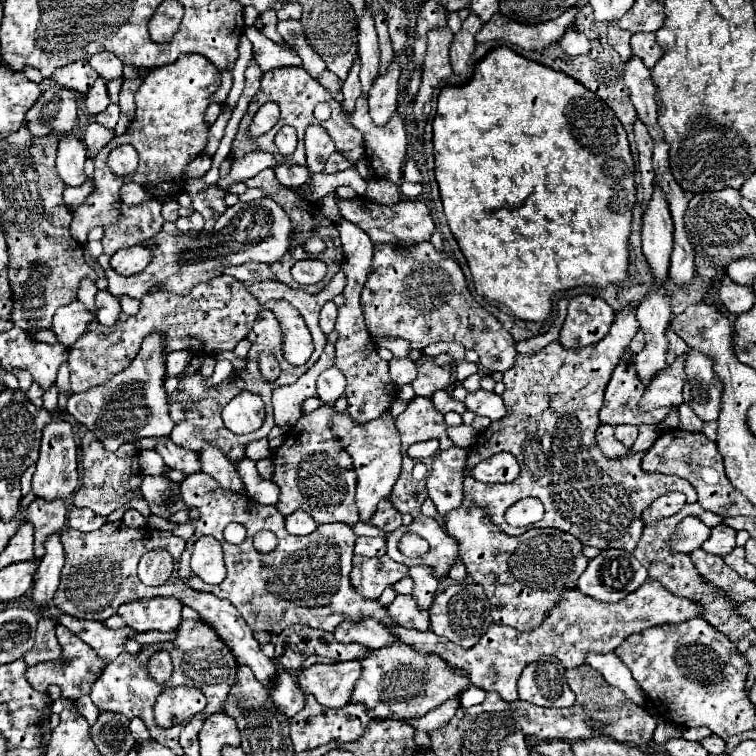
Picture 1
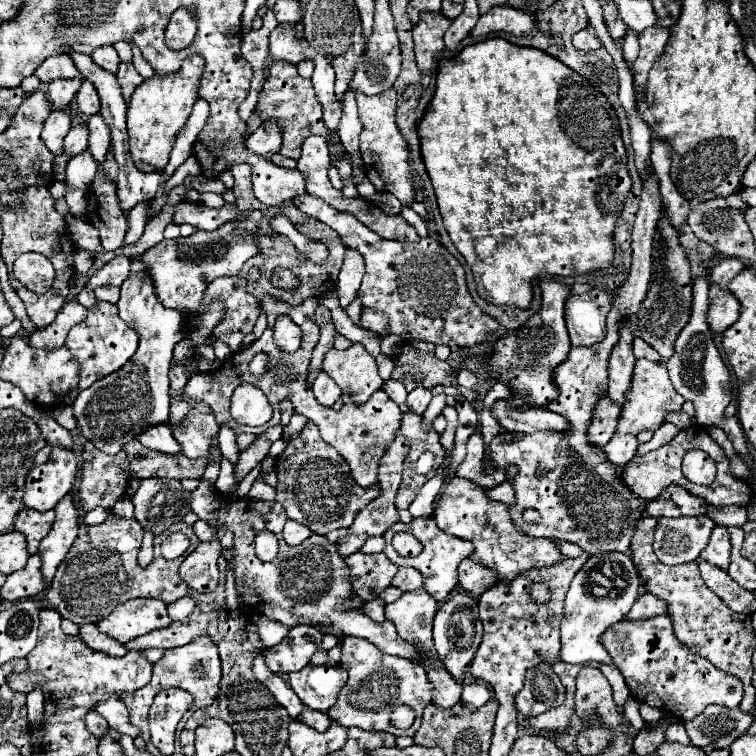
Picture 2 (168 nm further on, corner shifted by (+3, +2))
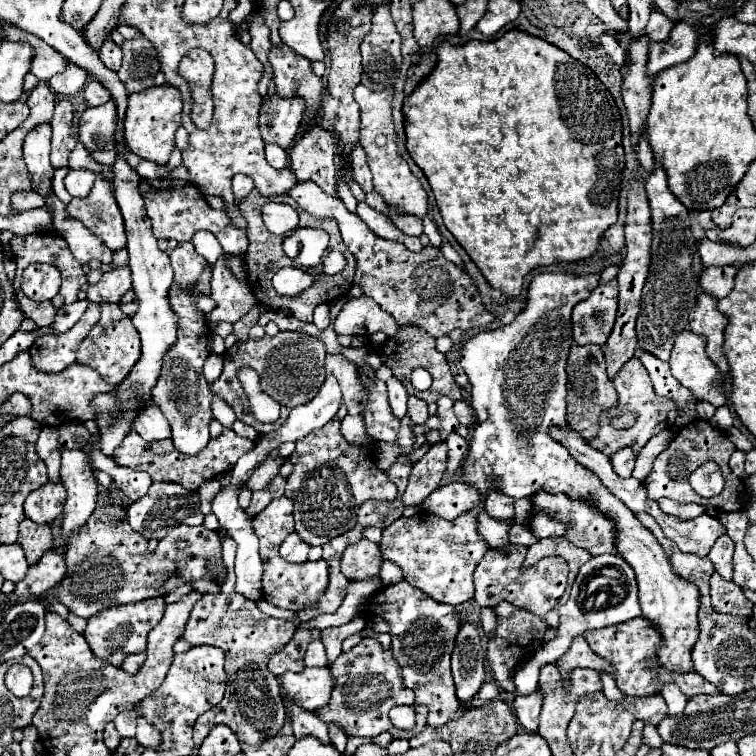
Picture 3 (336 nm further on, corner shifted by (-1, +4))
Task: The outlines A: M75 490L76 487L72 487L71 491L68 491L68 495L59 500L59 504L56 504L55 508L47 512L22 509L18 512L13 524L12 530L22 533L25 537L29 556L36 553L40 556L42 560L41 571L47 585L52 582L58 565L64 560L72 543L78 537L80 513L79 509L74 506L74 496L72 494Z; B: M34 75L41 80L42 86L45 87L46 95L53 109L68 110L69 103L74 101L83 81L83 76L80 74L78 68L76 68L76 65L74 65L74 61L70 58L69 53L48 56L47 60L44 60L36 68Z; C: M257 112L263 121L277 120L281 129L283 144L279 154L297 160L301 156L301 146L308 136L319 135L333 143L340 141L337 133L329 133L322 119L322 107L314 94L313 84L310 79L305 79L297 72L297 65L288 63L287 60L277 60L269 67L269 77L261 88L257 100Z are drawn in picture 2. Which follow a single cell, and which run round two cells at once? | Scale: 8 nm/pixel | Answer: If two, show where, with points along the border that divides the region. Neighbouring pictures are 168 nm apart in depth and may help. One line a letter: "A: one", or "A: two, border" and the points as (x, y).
A: two, border (53, 509), (53, 522), (49, 532), (39, 542), (37, 552)
B: two, border (82, 78), (78, 76), (57, 78), (53, 79), (45, 87)
C: one

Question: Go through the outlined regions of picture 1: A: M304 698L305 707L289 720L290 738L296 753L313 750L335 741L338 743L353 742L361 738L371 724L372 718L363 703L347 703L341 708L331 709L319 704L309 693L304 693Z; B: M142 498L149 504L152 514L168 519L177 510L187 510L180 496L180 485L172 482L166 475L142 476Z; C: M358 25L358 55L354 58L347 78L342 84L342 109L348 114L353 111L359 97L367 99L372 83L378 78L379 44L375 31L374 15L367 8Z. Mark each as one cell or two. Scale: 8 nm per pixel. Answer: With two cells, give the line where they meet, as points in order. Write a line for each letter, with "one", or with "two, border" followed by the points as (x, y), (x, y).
A: one
B: one
C: two, border (358, 54), (360, 62), (358, 78), (361, 96)

